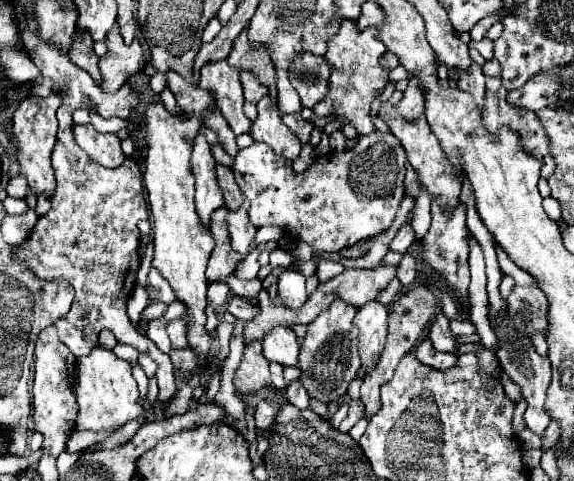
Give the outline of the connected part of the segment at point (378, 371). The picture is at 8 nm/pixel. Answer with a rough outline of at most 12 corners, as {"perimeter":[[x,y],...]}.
{"perimeter":[[413,286],[393,304],[379,364],[361,384],[367,420],[379,388],[437,314],[435,294]]}

